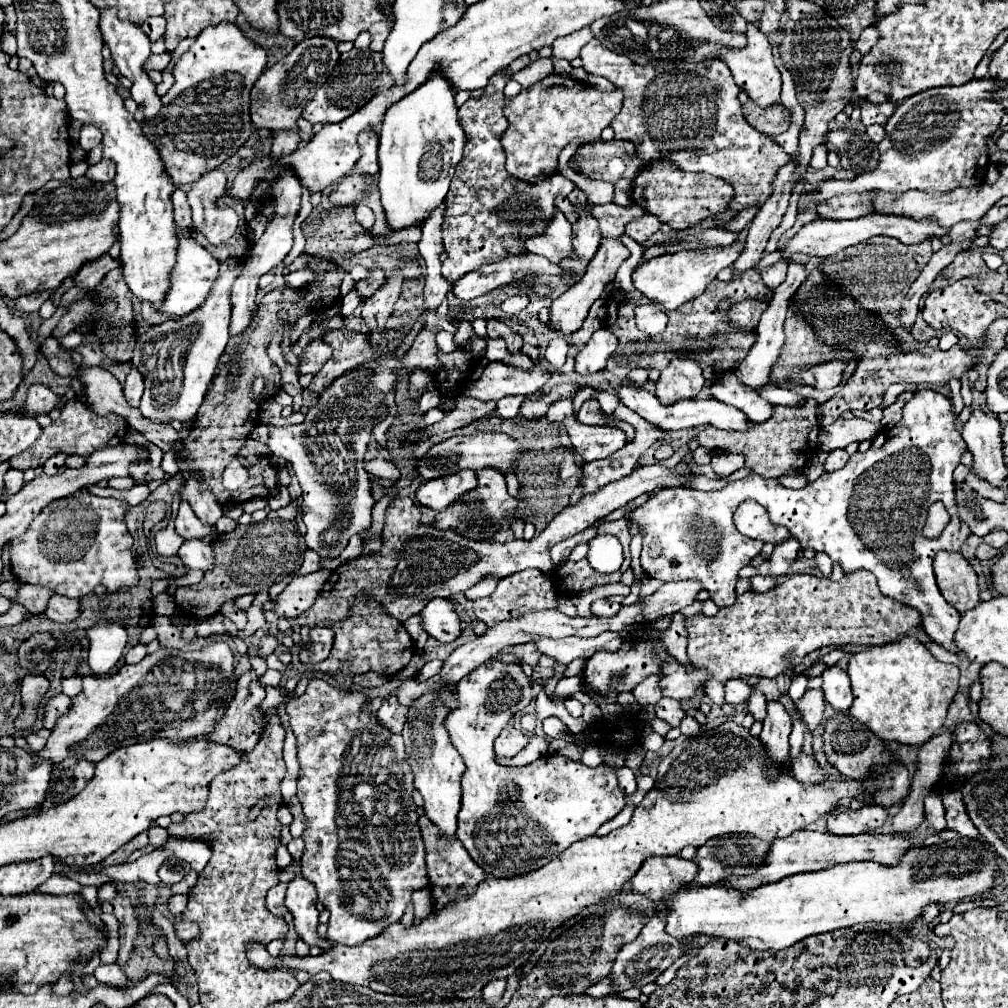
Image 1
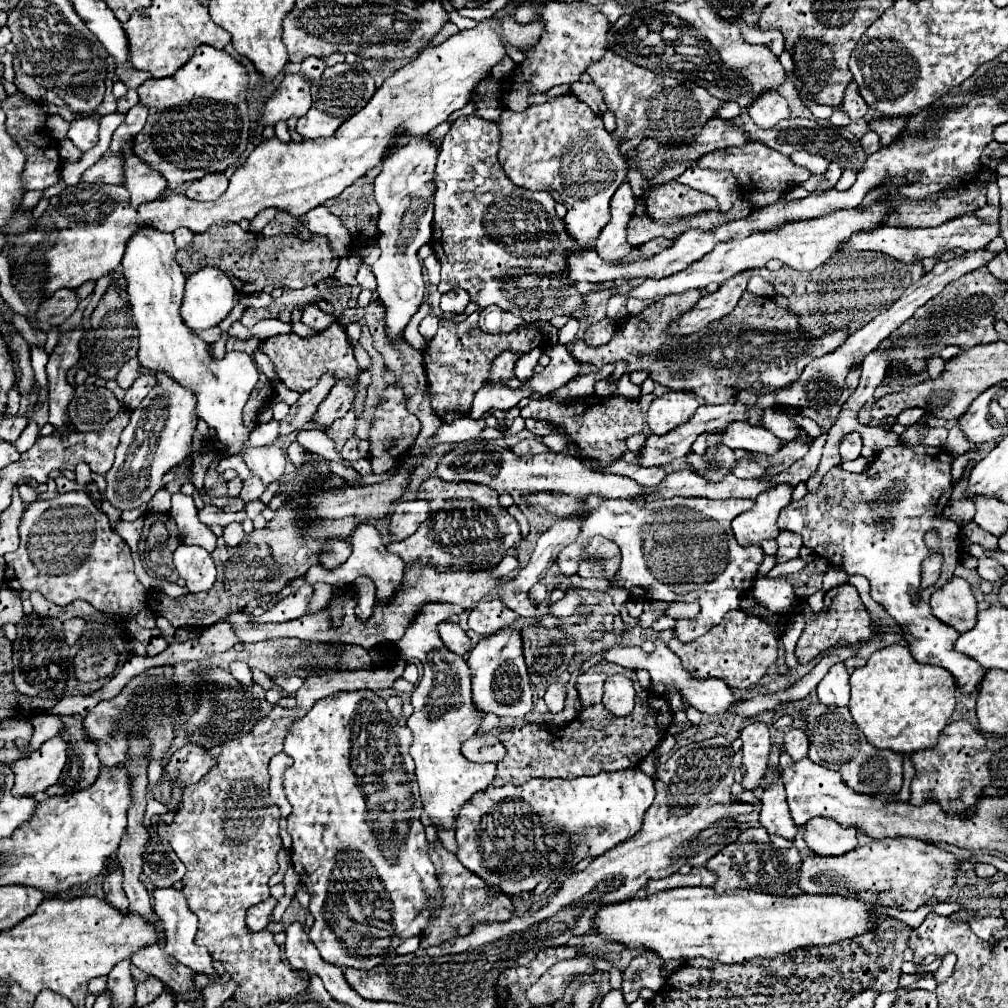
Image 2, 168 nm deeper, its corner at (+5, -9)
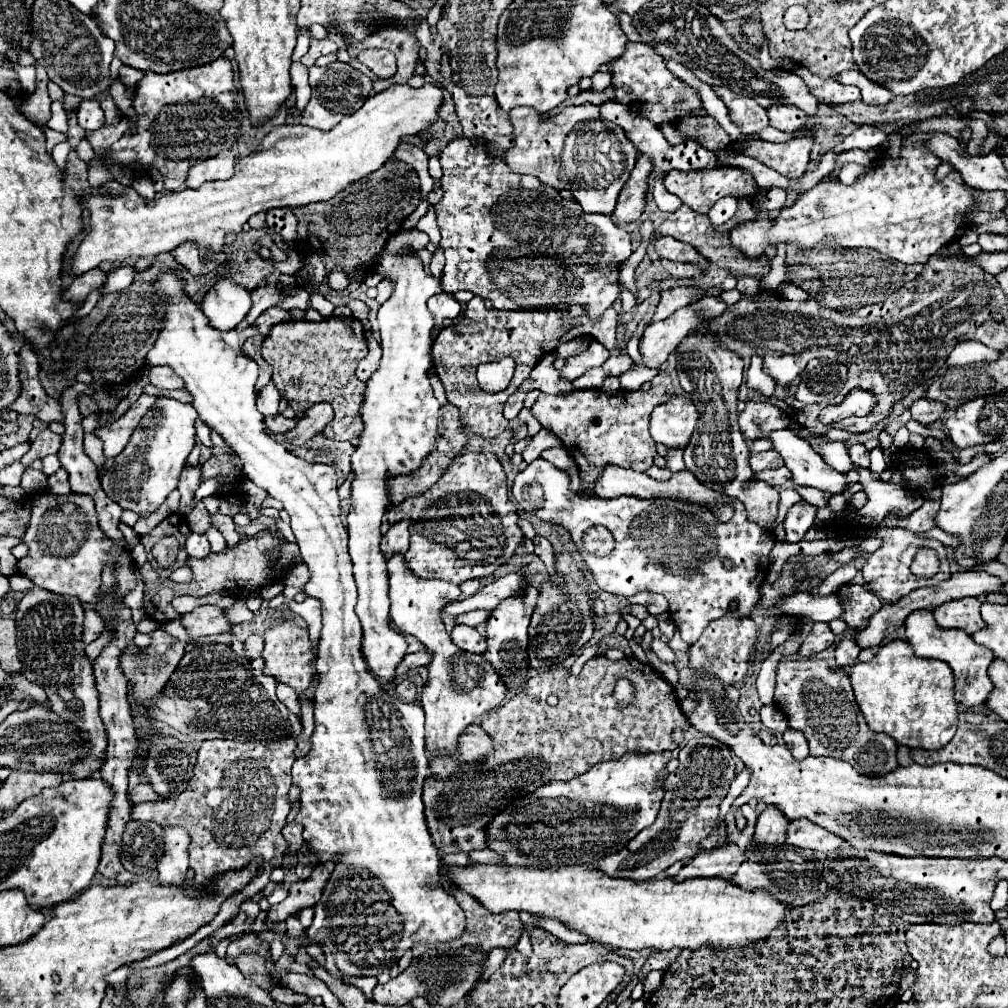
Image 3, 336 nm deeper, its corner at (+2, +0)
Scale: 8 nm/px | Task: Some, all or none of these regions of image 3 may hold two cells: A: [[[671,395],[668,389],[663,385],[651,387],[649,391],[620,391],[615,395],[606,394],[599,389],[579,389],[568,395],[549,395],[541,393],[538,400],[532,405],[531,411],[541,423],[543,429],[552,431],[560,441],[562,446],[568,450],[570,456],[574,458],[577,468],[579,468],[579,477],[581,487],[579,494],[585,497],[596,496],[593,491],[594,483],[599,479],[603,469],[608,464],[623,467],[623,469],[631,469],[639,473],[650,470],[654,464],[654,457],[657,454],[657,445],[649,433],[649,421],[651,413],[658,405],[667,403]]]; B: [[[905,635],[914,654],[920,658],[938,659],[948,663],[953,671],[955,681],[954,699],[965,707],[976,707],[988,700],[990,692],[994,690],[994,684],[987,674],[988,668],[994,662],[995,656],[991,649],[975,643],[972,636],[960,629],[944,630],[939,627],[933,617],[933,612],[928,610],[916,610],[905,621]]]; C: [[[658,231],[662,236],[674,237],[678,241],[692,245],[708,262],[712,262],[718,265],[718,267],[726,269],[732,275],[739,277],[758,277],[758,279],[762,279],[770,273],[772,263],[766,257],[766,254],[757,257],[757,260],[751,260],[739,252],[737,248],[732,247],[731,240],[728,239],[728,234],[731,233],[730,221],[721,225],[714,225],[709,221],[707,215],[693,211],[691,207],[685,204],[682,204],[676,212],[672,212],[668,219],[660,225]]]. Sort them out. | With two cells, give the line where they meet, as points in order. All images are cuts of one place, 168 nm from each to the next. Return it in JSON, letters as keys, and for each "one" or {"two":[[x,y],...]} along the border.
{"A":"one","B":"one","C":"one"}

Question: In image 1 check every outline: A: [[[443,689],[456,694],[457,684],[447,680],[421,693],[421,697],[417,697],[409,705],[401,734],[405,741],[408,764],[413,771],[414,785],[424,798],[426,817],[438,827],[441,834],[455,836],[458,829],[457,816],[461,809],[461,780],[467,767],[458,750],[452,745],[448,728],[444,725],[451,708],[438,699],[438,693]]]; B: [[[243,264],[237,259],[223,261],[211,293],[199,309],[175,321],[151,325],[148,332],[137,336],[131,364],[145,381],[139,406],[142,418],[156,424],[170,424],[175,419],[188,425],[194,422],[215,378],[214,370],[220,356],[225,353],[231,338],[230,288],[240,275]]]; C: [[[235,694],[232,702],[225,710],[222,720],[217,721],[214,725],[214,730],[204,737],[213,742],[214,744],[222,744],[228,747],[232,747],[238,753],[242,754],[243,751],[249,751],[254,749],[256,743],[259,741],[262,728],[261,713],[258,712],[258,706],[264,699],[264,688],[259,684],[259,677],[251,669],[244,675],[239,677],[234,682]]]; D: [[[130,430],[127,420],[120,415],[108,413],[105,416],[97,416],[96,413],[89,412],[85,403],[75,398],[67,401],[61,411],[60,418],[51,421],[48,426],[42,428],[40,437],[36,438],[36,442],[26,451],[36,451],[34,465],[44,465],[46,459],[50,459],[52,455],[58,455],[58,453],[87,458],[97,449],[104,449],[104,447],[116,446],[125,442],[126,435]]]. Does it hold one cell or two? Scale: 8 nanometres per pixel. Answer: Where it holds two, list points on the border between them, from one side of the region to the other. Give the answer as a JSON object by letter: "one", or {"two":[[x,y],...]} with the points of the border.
{"A":"one","B":"one","C":"one","D":"one"}

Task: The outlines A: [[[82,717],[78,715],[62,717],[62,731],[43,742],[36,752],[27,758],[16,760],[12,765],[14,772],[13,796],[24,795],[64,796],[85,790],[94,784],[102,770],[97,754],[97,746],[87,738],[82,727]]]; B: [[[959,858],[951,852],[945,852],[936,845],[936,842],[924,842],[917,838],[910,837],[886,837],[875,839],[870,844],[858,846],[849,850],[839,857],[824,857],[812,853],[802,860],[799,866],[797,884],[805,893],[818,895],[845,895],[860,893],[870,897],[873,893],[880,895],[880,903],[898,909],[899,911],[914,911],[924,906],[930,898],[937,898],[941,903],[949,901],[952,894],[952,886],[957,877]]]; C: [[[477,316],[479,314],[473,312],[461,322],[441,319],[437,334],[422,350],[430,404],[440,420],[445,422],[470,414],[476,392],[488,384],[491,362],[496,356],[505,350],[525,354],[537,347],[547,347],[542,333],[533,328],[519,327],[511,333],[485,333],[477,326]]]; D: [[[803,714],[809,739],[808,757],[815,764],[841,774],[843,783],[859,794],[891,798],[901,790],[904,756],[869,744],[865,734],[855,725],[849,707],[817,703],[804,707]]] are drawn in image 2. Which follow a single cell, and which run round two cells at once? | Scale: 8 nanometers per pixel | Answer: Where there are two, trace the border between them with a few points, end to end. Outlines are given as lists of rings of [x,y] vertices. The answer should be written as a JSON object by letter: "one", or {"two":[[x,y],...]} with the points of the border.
{"A":{"two":[[62,731],[63,737],[67,742],[64,766],[58,775],[58,779],[43,794]]},"B":"one","C":"one","D":"one"}

